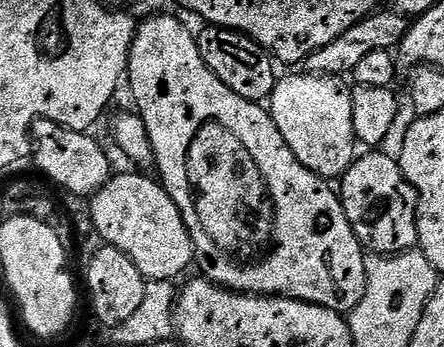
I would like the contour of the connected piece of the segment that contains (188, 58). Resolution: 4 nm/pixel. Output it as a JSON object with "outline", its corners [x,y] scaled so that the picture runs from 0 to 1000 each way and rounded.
{"outline":[[[340,49],[331,63],[315,69],[304,86],[304,121],[295,130],[295,167],[286,176],[286,207],[282,213],[284,242],[295,242],[295,280],[304,288],[302,311],[313,337],[327,354],[327,378],[336,389],[336,412],[345,412],[345,441],[349,447],[347,478],[358,487],[356,513],[363,519],[365,539],[390,585],[408,608],[417,631],[417,654],[435,689],[435,700],[450,720],[453,738],[446,744],[444,764],[450,764],[455,784],[466,807],[493,821],[500,833],[516,833],[523,844],[563,844],[568,850],[599,850],[604,856],[658,856],[671,867],[694,867],[707,879],[721,879],[734,890],[745,890],[755,902],[775,908],[788,905],[793,890],[813,873],[822,850],[827,824],[827,741],[818,703],[804,689],[795,654],[773,605],[773,582],[764,576],[761,553],[745,545],[734,519],[696,493],[651,435],[651,412],[633,401],[633,378],[624,378],[624,354],[615,354],[608,323],[586,294],[543,285],[453,170],[448,121],[441,98],[421,86],[421,72],[412,61],[401,61],[394,49]]]}

